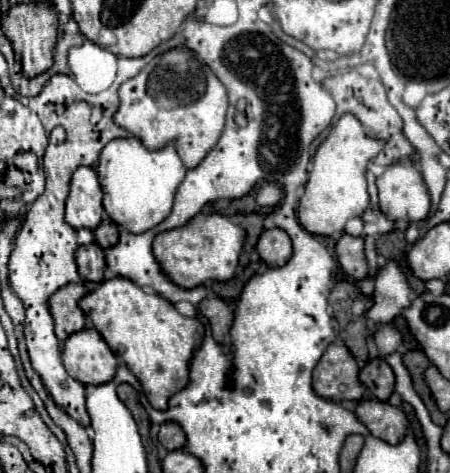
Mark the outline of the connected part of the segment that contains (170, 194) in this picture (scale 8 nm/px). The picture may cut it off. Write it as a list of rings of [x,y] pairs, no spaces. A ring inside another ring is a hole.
[[[121,138],[109,142],[97,162],[97,174],[103,190],[103,208],[109,218],[133,234],[147,232],[161,224],[173,208],[175,192],[185,178],[185,166],[175,146],[151,152],[137,138]]]

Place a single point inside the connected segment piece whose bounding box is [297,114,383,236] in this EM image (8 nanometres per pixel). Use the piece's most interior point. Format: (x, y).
(336, 190)

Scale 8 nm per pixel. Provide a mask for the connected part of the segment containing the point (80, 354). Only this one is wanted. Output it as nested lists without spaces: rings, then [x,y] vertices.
[[[85,328],[67,338],[63,364],[67,374],[81,384],[105,384],[115,376],[117,358],[95,328]]]

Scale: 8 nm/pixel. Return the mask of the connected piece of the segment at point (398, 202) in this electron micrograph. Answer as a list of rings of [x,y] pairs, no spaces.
[[[395,162],[387,166],[377,178],[377,190],[381,212],[393,222],[423,220],[431,208],[421,172],[409,162]]]

